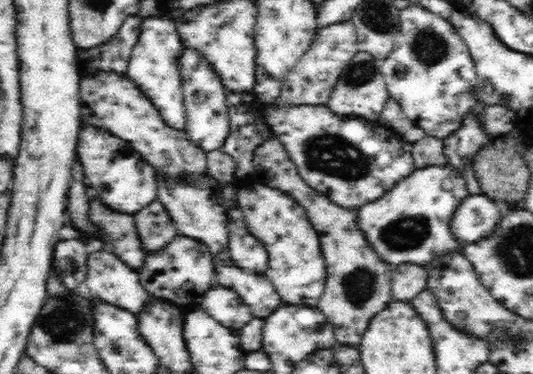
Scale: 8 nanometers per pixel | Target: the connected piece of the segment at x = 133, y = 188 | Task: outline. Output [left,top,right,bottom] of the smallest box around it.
[77,124,160,216]

